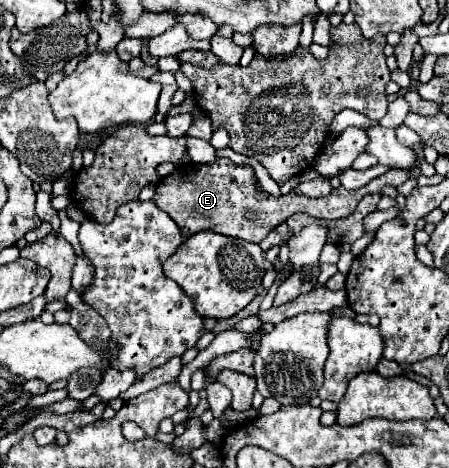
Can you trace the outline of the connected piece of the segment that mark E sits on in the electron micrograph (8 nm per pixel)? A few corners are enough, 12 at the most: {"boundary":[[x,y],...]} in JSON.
{"boundary":[[183,164],[153,202],[185,238],[261,242],[295,212],[345,218],[365,194],[399,188],[391,168],[359,190],[263,198],[251,166]]}

